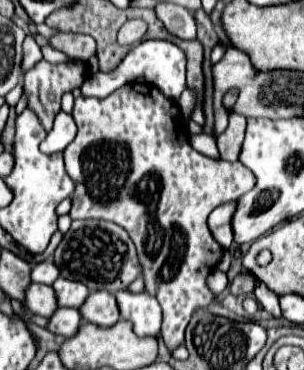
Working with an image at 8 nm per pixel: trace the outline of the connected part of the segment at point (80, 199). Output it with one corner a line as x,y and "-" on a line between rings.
127,83
123,87
119,87
115,93
111,93
109,97
105,99
91,99
91,97
77,97
75,99
75,109
73,109
73,119
79,127
77,131
77,137
73,139
71,145
67,145
67,149
63,151
65,153
65,169
69,173
69,177
73,179
75,183
75,191
71,195
71,219
105,219
105,221
113,221
117,225
121,225
129,237
133,239
135,247
137,247
137,257
139,257
139,263
141,263
141,269
143,269
143,279
145,279
145,291
149,295
153,295
161,309
163,309
163,325
161,325
161,337
165,341
165,345
169,349
175,349
183,343
183,333
185,333
185,327
189,325
193,313
203,307
203,305
209,305
213,301
213,293
207,289
207,275
211,273
211,269
217,265
217,261
221,259
221,253
223,249
219,247
219,243
215,243
215,239
211,237
211,231
207,227
207,217
209,213
217,207
217,205
223,205
227,201
235,201
237,197
241,197
243,193
247,193
251,189
251,185
255,185
255,177
249,169
241,167
239,161
235,163
229,163
229,161
223,161
223,159
211,159
211,157
203,157
199,151
195,151
191,145
189,145
189,129
187,129
187,121
185,117
179,113
179,105
171,99
167,99
159,89
155,89
151,83

